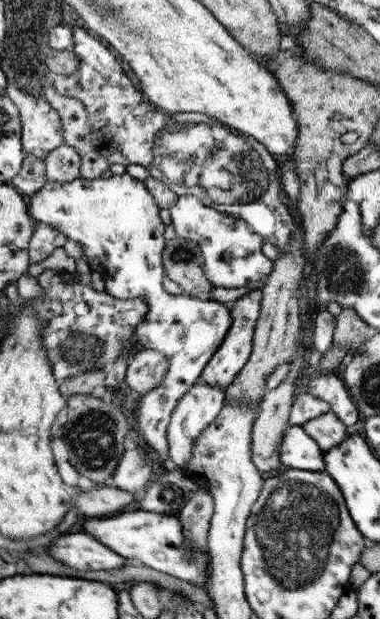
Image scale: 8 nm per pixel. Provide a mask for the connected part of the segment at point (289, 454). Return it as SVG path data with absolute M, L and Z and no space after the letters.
M290 425L287 428L279 449L281 463L293 469L325 472L323 455L324 451L319 447L317 441L301 426Z

